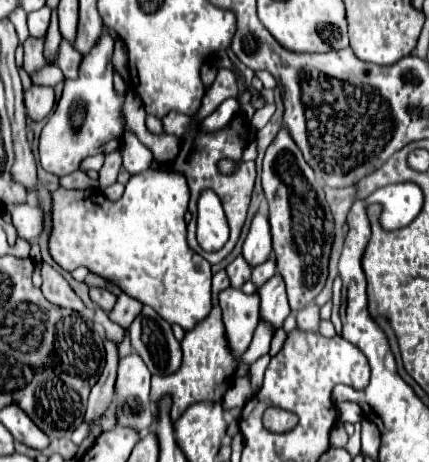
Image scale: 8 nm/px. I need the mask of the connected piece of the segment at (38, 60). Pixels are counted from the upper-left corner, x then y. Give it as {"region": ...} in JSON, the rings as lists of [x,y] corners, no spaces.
{"region":[[[29,36],[27,42],[23,42],[23,46],[25,46],[25,62],[23,62],[23,68],[29,74],[35,74],[35,72],[39,72],[45,66],[55,64],[55,60],[49,62],[45,58],[45,38],[33,38],[33,36]]]}

